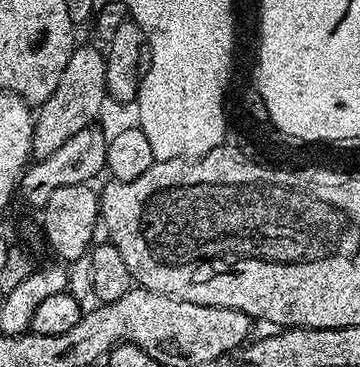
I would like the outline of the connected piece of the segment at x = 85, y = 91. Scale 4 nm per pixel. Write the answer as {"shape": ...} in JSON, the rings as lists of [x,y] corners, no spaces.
{"shape":[[[77,46],[73,50],[70,61],[66,61],[66,69],[62,71],[62,81],[58,81],[58,89],[39,106],[35,112],[32,125],[32,154],[37,160],[49,159],[74,133],[93,126],[97,122],[100,110],[106,104],[106,65],[105,52],[96,47]]]}

